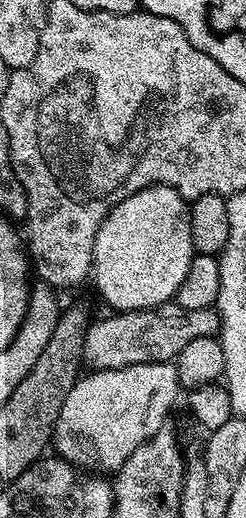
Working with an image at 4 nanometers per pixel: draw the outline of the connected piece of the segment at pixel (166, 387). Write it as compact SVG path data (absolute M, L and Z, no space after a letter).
M168 361L86 372L78 377L75 387L71 387L71 395L67 395L66 401L63 402L63 411L59 411L59 419L53 428L52 448L56 456L70 461L82 471L93 475L116 474L117 470L123 467L123 463L127 463L135 447L147 443L147 439L166 428L168 421L165 420L177 401L177 393L181 392L176 364Z

